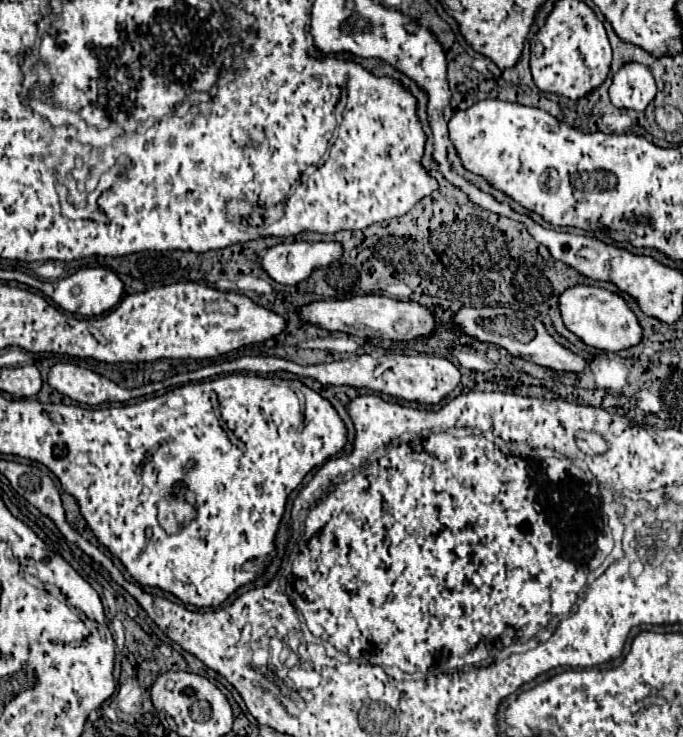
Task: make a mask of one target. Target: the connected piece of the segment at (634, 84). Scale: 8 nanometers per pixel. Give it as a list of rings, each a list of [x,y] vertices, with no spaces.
[[[629,61],[615,75],[609,87],[611,103],[619,109],[643,111],[655,97],[655,77],[643,63]]]

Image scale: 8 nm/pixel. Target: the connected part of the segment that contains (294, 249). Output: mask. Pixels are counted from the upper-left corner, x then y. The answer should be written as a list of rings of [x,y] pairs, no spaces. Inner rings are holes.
[[[293,241],[293,243],[279,243],[275,247],[269,249],[261,249],[257,251],[257,259],[261,269],[277,283],[281,285],[299,285],[301,281],[309,279],[309,275],[319,269],[319,267],[327,267],[333,261],[339,261],[343,257],[343,245],[339,241],[315,241],[315,243],[307,243],[307,241]]]

